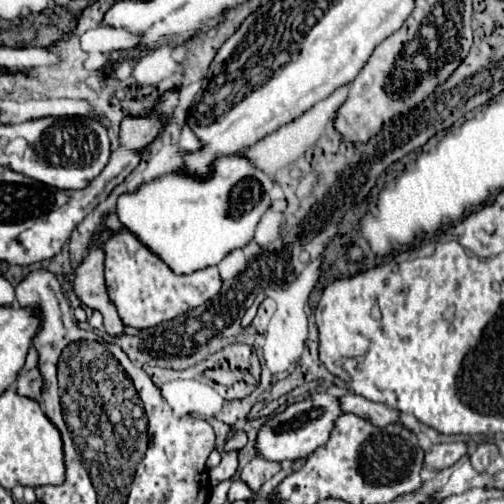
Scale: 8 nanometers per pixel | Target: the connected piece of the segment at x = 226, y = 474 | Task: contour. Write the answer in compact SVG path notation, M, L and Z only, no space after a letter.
M235 452L223 454L221 464L209 470L209 484L211 486L217 486L223 480L231 480L235 472L237 472L237 454Z

